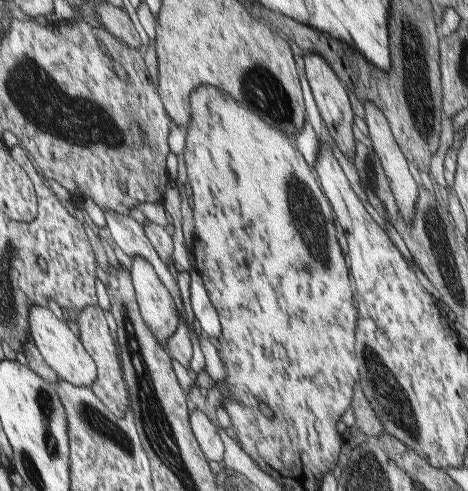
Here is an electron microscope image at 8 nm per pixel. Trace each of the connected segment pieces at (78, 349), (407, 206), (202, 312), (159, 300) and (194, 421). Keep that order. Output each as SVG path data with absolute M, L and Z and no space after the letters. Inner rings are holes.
M44 304L33 305L29 308L29 336L45 364L57 374L58 380L85 388L93 384L96 377L96 366L93 360L65 322L56 318Z
M365 102L364 108L364 121L367 126L369 138L366 140L368 147L374 156L377 156L381 168L383 168L383 174L387 178L391 194L395 198L395 204L397 204L397 210L401 214L403 220L411 220L413 212L415 212L415 198L417 198L417 188L415 188L415 182L411 178L409 172L409 159L400 148L397 146L396 137L391 129L390 121L379 110L378 106L373 102Z
M195 269L188 272L189 282L189 306L194 314L194 318L202 330L209 338L220 337L220 324L215 308L209 302L206 290L202 284L201 276Z
M132 257L128 272L139 314L153 338L165 348L166 340L177 330L179 320L173 298L143 257Z
M199 409L188 412L189 424L201 452L209 461L220 462L223 458L223 444L217 435L216 426Z

